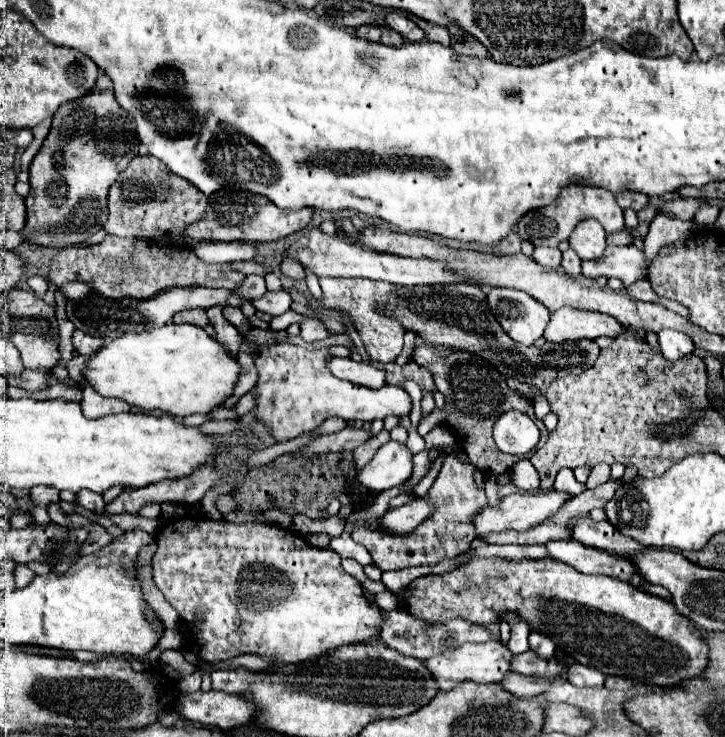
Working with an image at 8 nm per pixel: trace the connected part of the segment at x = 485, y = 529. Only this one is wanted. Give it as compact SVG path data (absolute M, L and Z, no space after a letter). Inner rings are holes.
M548 490L544 494L510 494L502 496L496 504L484 506L476 516L472 518L472 524L476 528L476 534L490 534L490 532L502 532L502 530L528 530L532 526L538 526L540 522L548 520L552 514L558 512L558 508L570 498L568 492L558 492L558 490Z

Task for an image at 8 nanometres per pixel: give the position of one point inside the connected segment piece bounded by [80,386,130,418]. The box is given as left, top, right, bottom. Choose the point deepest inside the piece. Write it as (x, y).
(93, 405)

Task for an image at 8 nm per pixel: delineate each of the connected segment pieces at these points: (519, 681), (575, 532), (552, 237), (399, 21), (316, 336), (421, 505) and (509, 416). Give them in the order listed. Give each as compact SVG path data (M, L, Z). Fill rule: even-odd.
M508 672L508 676L504 676L500 686L506 692L512 692L516 698L534 698L548 688L548 678L532 678Z
M580 518L574 528L572 528L572 538L584 546L592 546L610 554L628 554L630 552L640 552L642 546L634 542L628 536L622 536L612 524L604 522L594 522L592 518Z
M570 184L562 190L562 194L558 196L558 200L554 204L548 204L544 208L536 208L526 212L518 224L516 224L516 232L522 240L532 242L534 246L558 246L562 240L568 240L568 236L572 234L574 226L586 218L594 218L598 220L604 230L610 232L620 232L624 230L624 210L616 204L616 198L610 190L606 188L598 188L598 186L582 186L582 184Z
M392 10L386 14L386 22L392 30L396 30L398 34L402 34L406 40L410 42L420 42L424 38L424 30L418 28L408 16L404 16L402 12L398 10Z
M304 320L300 324L300 336L304 342L316 342L329 336L325 325L319 320Z
M412 498L408 504L400 508L390 508L384 518L380 520L380 528L390 528L398 534L410 534L420 522L424 522L432 512L436 510L436 504L428 498Z
M508 410L496 420L494 442L506 454L526 454L538 444L538 426L522 412Z

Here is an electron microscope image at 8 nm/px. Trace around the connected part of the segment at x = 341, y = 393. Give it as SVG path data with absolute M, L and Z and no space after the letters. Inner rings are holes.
M274 342L260 346L260 352L256 354L256 370L258 370L258 384L254 386L254 396L256 396L256 408L252 410L256 418L270 428L272 438L276 442L286 442L292 438L298 438L302 434L316 432L328 418L342 418L346 422L372 422L376 418L386 418L386 416L408 416L412 410L410 396L398 388L398 386L382 386L380 390L372 390L366 386L358 386L352 382L338 380L328 372L328 360L332 358L328 348L320 350L308 350L302 346L296 346L292 342Z

